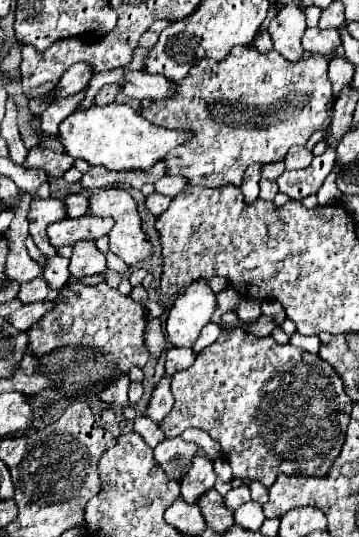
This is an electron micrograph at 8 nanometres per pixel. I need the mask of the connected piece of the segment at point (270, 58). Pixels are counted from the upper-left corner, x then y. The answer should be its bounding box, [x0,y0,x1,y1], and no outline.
[138,47,334,189]

